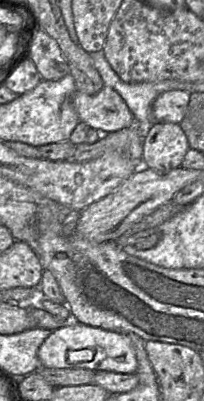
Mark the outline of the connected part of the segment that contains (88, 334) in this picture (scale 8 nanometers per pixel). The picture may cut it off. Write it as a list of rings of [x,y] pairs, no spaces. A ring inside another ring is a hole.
[[[70,321],[63,326],[52,331],[50,335],[44,340],[38,349],[38,358],[41,362],[41,367],[47,368],[76,368],[76,369],[90,369],[93,371],[110,371],[121,374],[134,374],[137,371],[138,363],[135,351],[132,347],[131,341],[126,333],[118,333],[108,331],[99,327],[89,326],[77,321]],[[90,349],[94,352],[93,358],[89,361],[83,361],[83,353],[73,355],[73,351]]]

